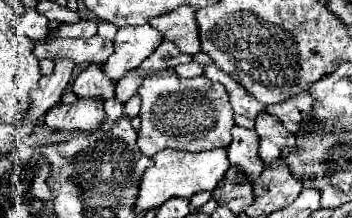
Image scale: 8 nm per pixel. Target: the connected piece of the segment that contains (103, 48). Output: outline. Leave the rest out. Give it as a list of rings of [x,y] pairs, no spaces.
[[[92,36],[88,40],[64,40],[64,42],[36,42],[34,54],[38,60],[72,60],[76,66],[88,66],[92,62],[106,62],[112,54],[112,42]]]

